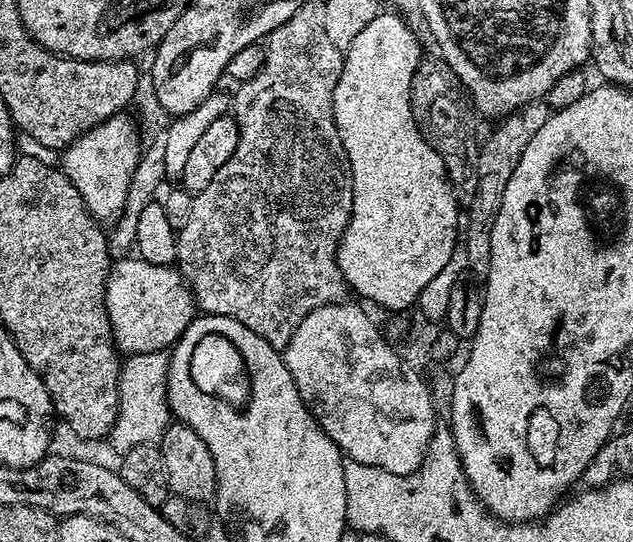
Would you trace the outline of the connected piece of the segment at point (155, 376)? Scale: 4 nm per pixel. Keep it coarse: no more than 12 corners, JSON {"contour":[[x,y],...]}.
{"contour":[[167,351],[121,363],[116,451],[168,429]]}

